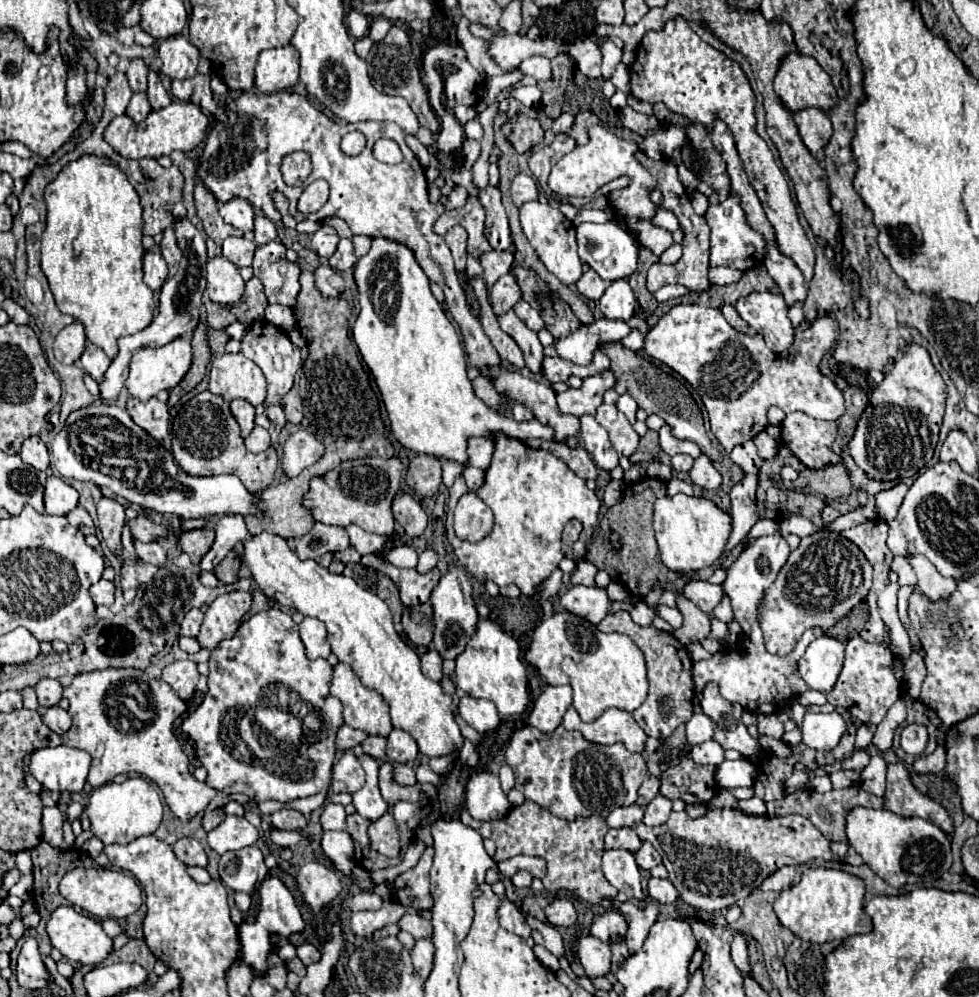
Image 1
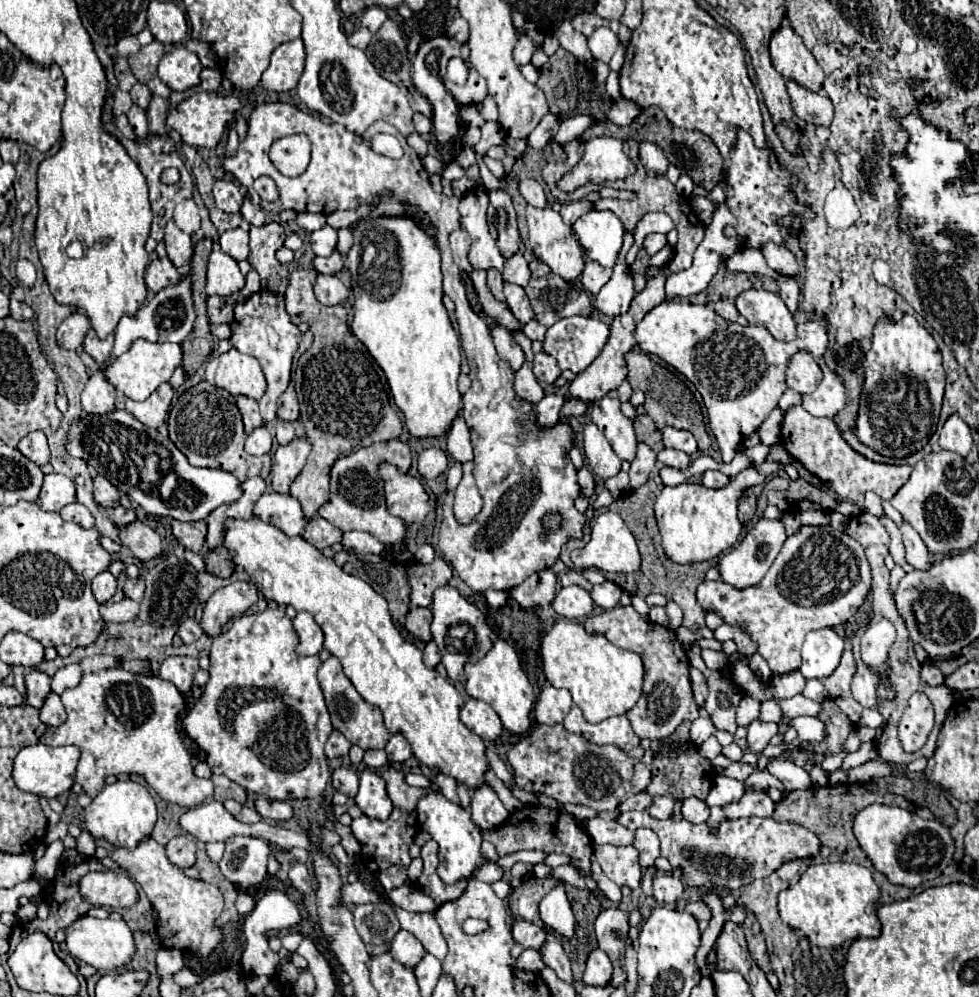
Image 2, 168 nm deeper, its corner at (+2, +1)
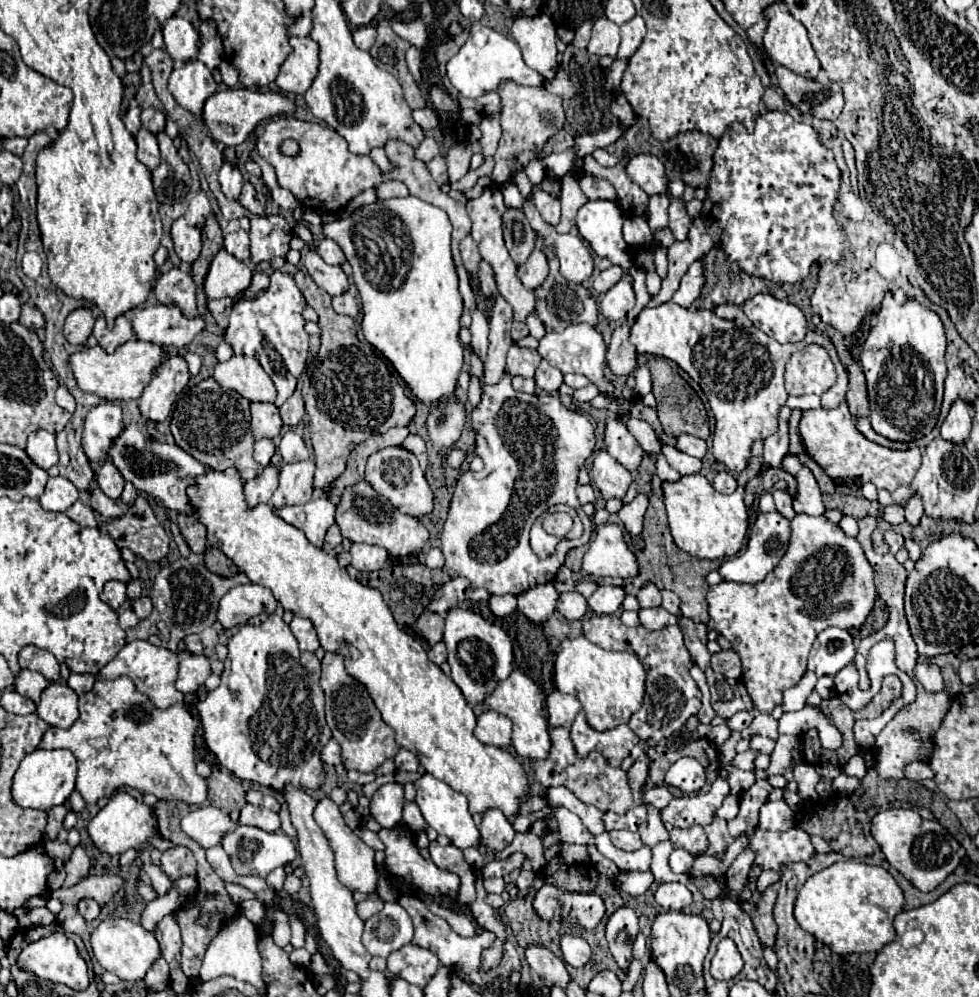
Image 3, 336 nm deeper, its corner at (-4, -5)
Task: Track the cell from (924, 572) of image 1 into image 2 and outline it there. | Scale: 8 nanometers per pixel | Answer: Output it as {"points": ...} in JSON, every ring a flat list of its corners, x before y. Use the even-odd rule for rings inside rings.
{"points":[[902,523,900,533,902,533,904,549,906,549,906,563,912,565,914,569,928,569,928,565,932,565,932,557,926,545,922,543,920,535,908,523]]}

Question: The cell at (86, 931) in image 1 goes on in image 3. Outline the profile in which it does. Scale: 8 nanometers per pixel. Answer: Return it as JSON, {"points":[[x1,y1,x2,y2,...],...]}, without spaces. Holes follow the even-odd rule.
{"points":[[120,917,102,921,92,931,90,945,92,945,92,953,98,959,98,963,106,971,116,973,122,981,140,981,140,979,144,979,144,975,156,963,156,959,162,957,160,943,154,937,154,933,146,931,140,923,134,923,130,919,120,919]]}

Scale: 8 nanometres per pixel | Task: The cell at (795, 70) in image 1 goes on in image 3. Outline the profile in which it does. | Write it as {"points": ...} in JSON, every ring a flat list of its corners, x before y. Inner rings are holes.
{"points":[[784,3,768,5,764,9,764,15,768,19,768,27,764,31,764,49,766,49,768,57,772,61,776,61,778,65,784,65,784,67,788,67,790,71,794,71,798,75,804,75,808,79,816,79,818,71,820,71,820,61,818,61,818,57,816,57,816,53,810,45,806,27,788,13,788,7]]}

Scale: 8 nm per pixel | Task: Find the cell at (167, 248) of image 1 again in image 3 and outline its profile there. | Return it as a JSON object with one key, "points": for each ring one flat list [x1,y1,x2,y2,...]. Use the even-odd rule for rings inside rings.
{"points":[[184,217,176,219,172,225,172,241,182,263,194,263,202,249,200,227,192,227,184,221]]}

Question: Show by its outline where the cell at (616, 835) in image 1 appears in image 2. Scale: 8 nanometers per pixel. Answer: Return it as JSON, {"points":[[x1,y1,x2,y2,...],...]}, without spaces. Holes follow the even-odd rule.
{"points":[[594,817,590,821,584,821,586,833,592,837,594,845,632,845,634,833,624,829,616,819,602,819]]}

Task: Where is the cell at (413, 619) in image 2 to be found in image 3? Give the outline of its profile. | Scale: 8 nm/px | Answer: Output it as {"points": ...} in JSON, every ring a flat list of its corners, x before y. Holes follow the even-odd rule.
{"points":[[426,609,426,611,418,617,416,625,418,625,418,633,420,633,430,645,434,645,434,643,438,643,438,641,442,639,442,633,444,633,444,617,442,617,442,615,432,613,432,611]]}

